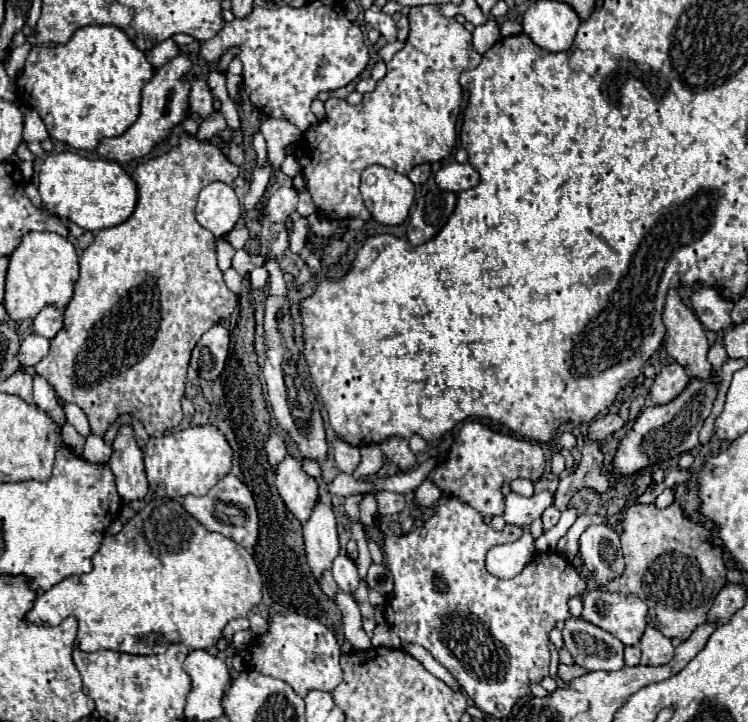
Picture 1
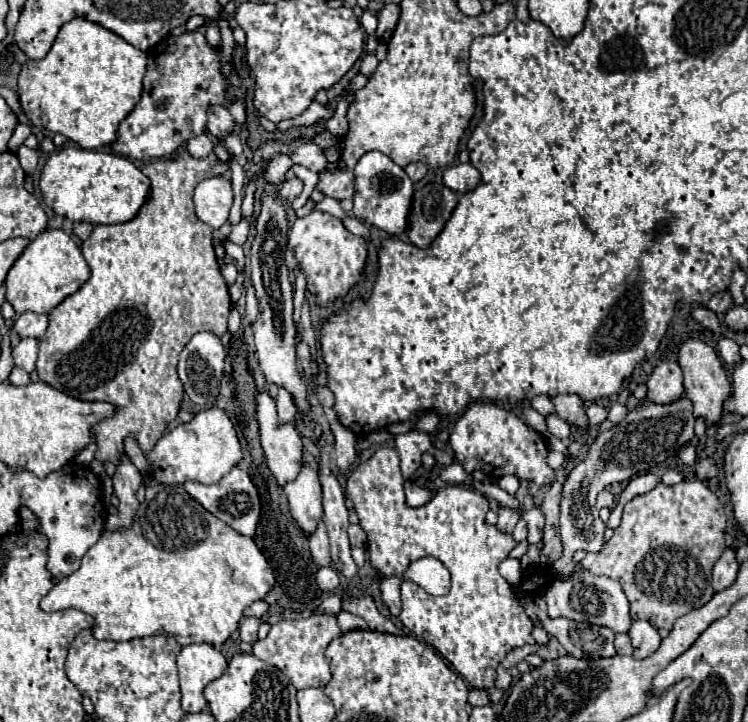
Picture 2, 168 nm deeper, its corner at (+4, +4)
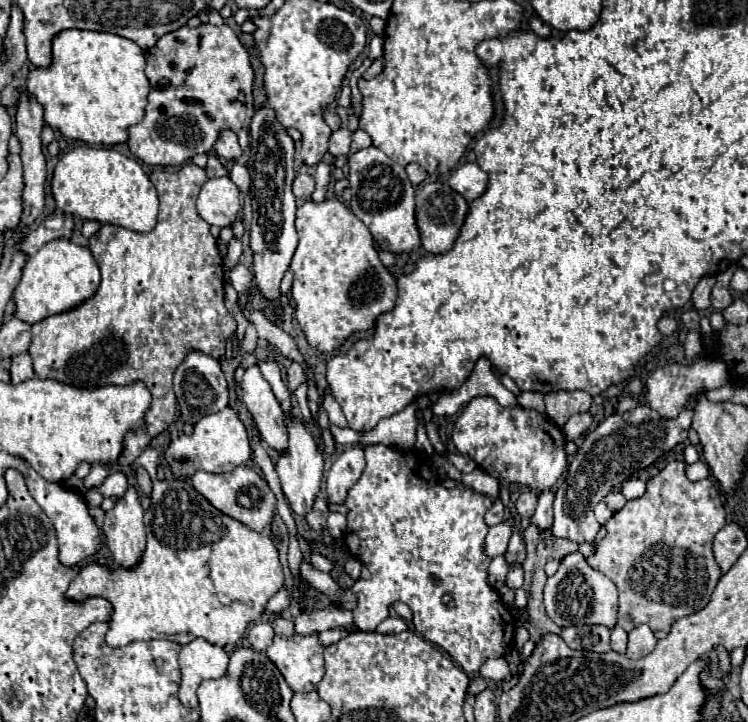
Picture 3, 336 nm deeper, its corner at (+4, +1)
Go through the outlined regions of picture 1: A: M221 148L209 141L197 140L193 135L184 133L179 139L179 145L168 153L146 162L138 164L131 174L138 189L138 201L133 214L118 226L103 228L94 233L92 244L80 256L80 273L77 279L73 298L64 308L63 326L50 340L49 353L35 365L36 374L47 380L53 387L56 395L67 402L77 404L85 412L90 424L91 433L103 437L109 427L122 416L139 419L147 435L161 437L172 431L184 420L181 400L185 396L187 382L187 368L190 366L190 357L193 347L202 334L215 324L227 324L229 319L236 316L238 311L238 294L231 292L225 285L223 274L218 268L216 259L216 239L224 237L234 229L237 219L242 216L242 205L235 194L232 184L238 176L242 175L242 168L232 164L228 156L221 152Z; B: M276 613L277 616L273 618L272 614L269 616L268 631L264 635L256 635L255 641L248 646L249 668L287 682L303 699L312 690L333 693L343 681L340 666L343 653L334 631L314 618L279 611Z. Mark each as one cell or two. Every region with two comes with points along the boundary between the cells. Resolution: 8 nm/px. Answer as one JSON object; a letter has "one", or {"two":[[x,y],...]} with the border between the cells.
{"A":{"two":[[230,185],[224,181],[211,181],[198,192],[196,198],[194,216],[216,238]]},"B":"one"}

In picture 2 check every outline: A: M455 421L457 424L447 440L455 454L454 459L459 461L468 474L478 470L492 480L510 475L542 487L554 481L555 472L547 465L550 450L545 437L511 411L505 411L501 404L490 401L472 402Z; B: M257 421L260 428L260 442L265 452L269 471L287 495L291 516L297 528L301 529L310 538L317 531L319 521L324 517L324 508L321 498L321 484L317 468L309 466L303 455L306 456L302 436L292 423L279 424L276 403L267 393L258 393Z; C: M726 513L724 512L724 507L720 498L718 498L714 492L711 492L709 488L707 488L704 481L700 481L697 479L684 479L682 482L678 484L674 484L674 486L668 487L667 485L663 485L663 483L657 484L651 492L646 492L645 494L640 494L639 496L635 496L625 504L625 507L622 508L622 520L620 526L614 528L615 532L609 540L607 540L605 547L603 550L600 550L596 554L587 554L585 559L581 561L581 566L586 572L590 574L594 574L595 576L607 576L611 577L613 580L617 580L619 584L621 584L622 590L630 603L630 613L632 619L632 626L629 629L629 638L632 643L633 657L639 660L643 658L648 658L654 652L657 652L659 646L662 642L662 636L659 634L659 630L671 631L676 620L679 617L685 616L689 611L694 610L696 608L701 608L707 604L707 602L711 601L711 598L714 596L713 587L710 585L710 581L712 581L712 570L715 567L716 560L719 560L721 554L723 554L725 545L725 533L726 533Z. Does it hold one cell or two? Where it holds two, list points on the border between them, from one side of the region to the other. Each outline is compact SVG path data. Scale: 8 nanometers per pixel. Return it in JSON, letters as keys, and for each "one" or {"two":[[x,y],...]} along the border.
{"A":"one","B":{"two":[[305,462],[294,478],[284,487]]},"C":{"two":[[632,621],[639,618],[646,619],[658,630]]}}

